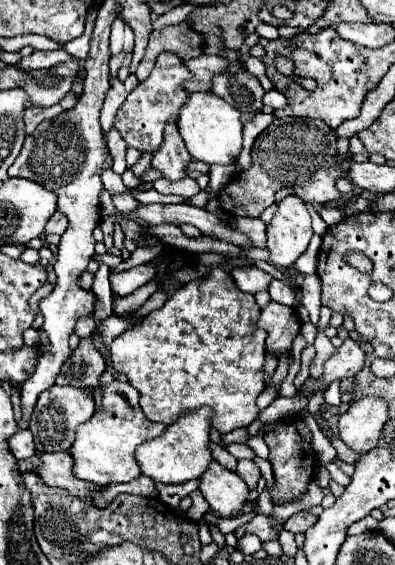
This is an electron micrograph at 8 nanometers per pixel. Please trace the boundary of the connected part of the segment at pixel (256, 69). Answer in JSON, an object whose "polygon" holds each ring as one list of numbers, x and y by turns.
{"polygon":[[247,57,245,59,245,67,252,75,259,79,261,86,266,92,274,89,273,83,266,76,266,67,259,58]]}

